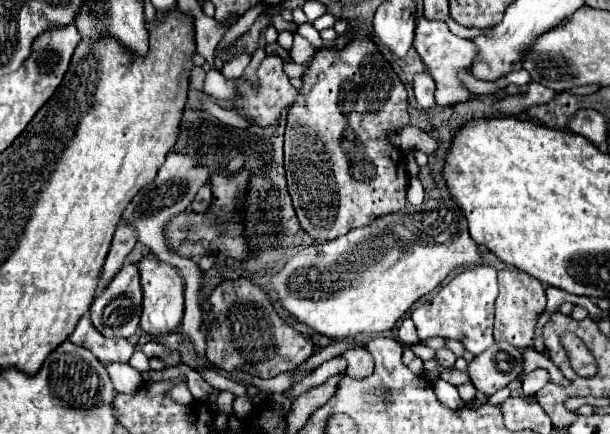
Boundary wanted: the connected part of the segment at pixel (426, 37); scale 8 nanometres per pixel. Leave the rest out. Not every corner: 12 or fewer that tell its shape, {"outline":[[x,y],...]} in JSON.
{"outline":[[420,19],[414,35],[436,103],[456,105],[470,91],[456,77],[470,69],[472,43],[446,23]]}

